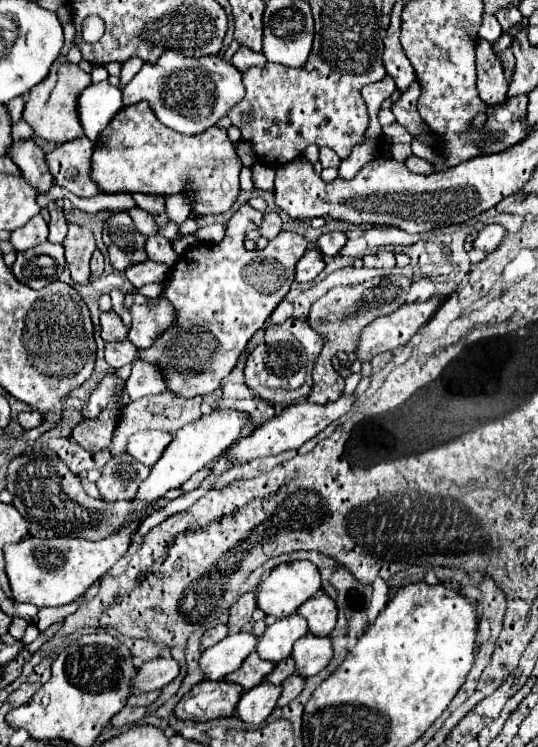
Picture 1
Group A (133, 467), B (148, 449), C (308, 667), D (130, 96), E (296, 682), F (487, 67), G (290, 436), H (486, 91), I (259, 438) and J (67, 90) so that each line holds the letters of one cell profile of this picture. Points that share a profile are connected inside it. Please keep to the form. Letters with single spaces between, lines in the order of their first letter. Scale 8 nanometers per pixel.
A
B
C
D
E
F H
G I
J

